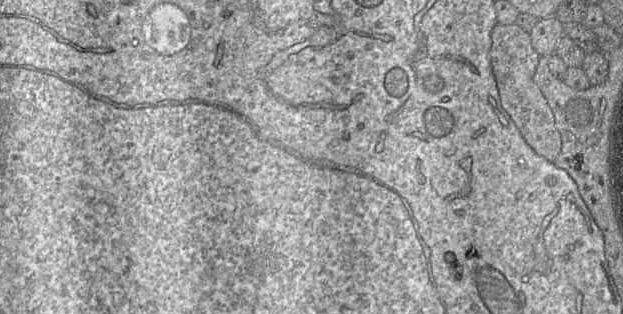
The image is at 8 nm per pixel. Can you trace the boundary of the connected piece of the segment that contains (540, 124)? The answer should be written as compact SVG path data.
M497 23L491 31L490 63L503 109L527 144L540 156L552 162L562 147L554 115L541 90L534 82L540 55L531 45L529 34L514 24Z

